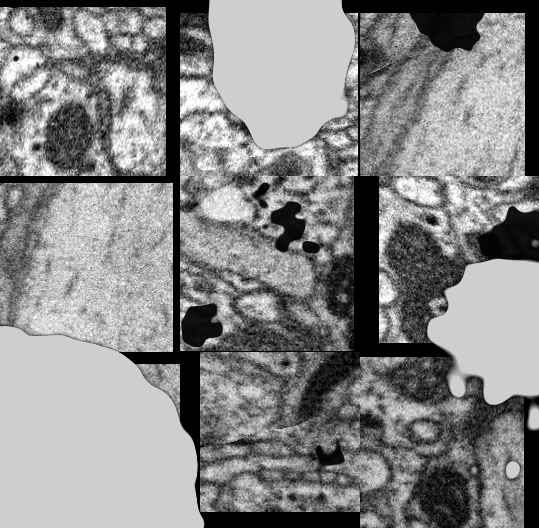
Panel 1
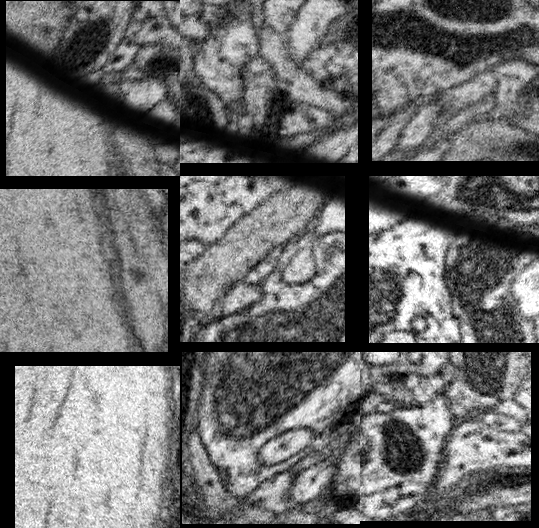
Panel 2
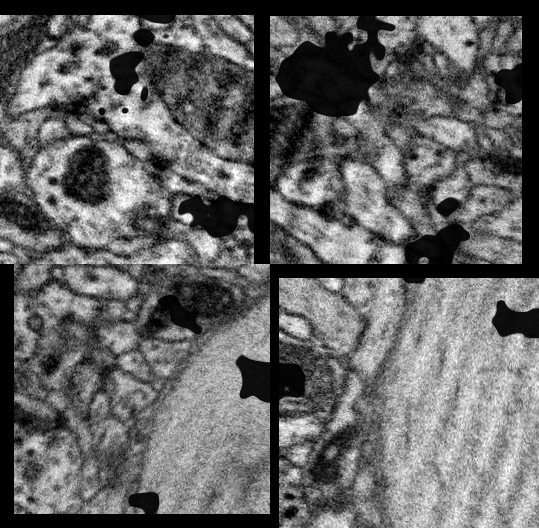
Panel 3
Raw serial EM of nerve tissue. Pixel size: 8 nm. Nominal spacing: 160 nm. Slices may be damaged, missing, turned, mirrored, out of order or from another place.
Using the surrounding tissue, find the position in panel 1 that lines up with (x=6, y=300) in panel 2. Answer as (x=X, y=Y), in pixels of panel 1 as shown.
(x=143, y=272)

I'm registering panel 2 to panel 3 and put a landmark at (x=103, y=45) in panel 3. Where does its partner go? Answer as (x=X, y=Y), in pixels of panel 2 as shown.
(x=403, y=307)

